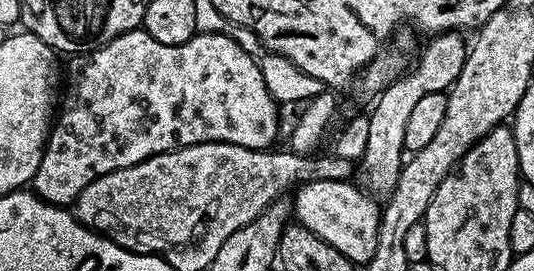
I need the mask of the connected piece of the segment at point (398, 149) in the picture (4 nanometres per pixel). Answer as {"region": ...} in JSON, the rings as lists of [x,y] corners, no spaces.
{"region":[[[457,32],[447,34],[435,34],[428,39],[425,52],[417,62],[417,67],[410,69],[408,73],[391,83],[389,87],[376,95],[373,111],[367,114],[367,148],[365,154],[359,159],[359,186],[366,195],[377,200],[388,199],[391,192],[395,192],[395,184],[401,175],[403,165],[403,151],[405,141],[403,135],[407,132],[407,119],[415,108],[415,103],[423,96],[431,96],[431,92],[445,92],[453,85],[453,82],[463,72],[467,42]]]}

